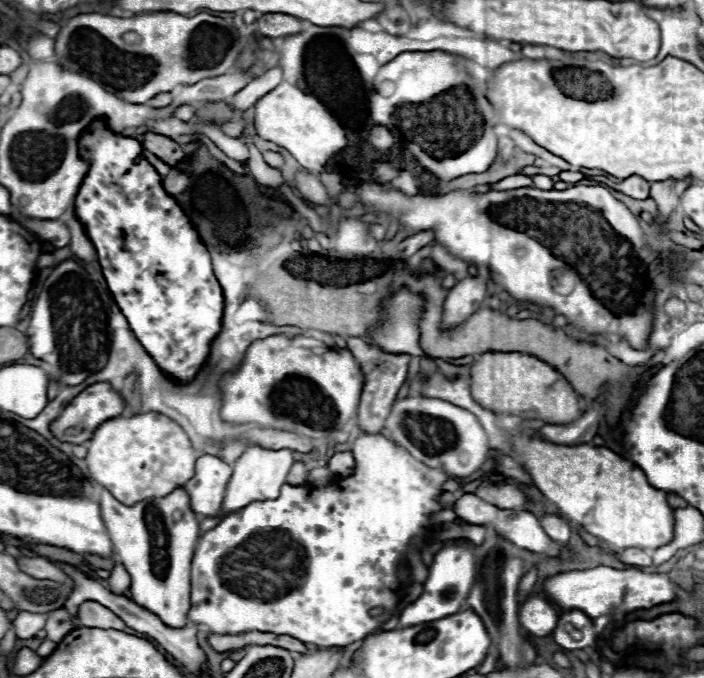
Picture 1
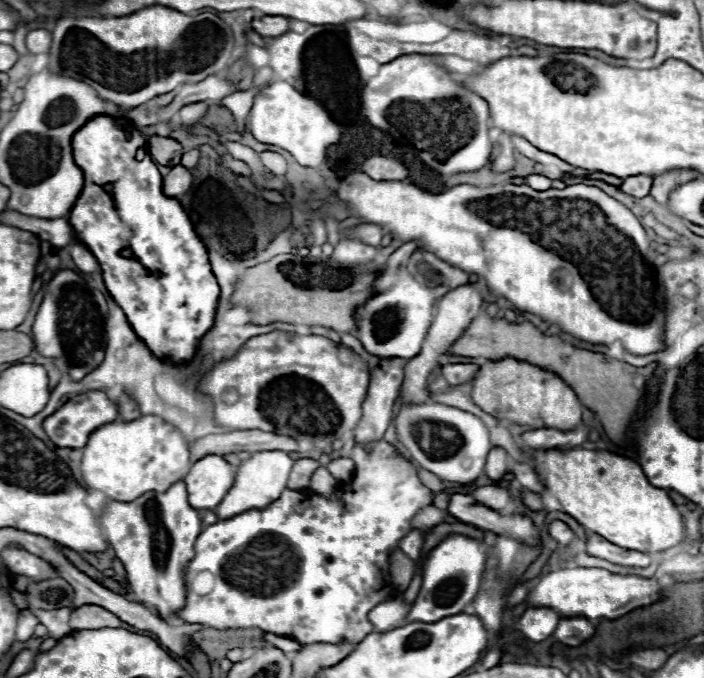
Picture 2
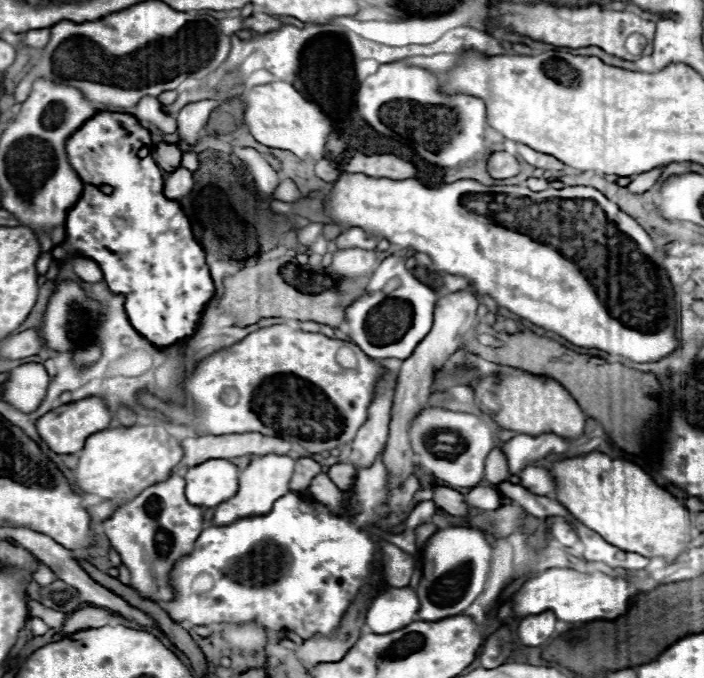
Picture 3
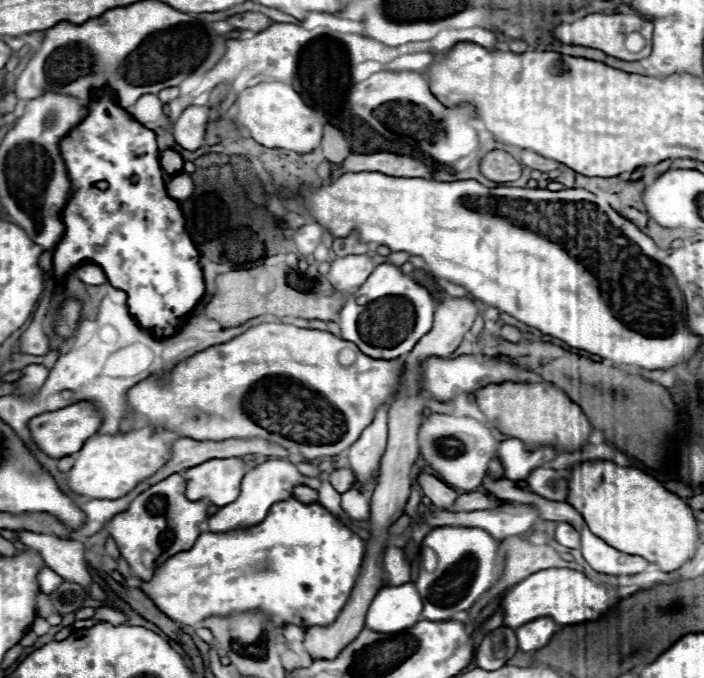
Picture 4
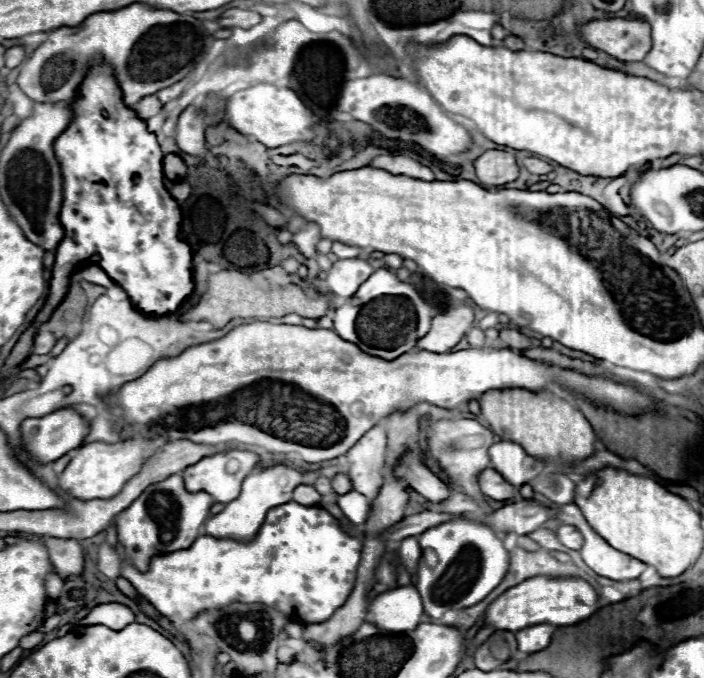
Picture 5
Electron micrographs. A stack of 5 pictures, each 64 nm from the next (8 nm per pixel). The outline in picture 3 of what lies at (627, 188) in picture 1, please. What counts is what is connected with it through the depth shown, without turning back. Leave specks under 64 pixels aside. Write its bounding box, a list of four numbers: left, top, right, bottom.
[626,168,662,194]

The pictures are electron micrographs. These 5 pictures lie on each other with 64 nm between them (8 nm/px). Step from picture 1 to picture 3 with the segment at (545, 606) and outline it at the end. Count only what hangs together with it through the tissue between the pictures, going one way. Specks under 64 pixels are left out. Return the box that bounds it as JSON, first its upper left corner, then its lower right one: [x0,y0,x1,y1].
[518,610,558,646]

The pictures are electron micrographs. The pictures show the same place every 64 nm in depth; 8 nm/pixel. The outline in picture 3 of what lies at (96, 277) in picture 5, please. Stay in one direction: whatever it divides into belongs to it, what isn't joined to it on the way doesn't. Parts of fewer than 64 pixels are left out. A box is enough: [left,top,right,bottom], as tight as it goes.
[72,254,102,282]

